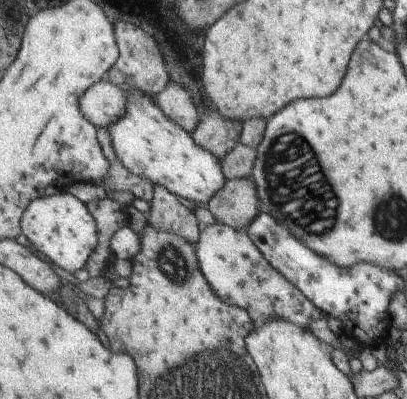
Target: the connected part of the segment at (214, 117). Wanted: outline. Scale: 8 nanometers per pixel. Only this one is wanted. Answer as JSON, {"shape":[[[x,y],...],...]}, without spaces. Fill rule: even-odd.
{"shape":[[[211,107],[192,136],[198,146],[202,146],[202,150],[206,148],[213,151],[218,160],[224,162],[224,158],[238,146],[244,125],[243,122],[232,122],[224,118],[218,110]]]}

